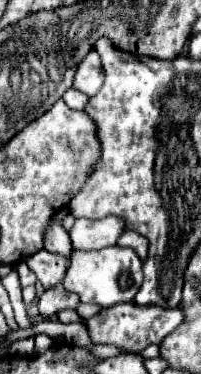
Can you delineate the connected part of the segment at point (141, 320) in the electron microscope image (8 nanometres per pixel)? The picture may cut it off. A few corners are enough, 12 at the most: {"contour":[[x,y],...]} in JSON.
{"contour":[[117,303],[87,321],[95,343],[141,353],[183,323],[181,309]]}

